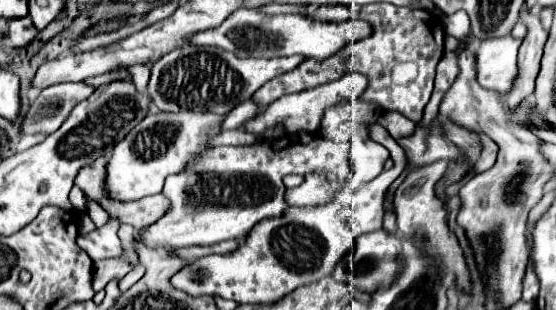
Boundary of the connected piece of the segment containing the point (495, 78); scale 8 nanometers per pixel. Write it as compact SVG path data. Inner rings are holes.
M505 35L499 39L485 39L477 49L477 79L485 89L499 91L505 95L519 75L517 49L521 39Z

